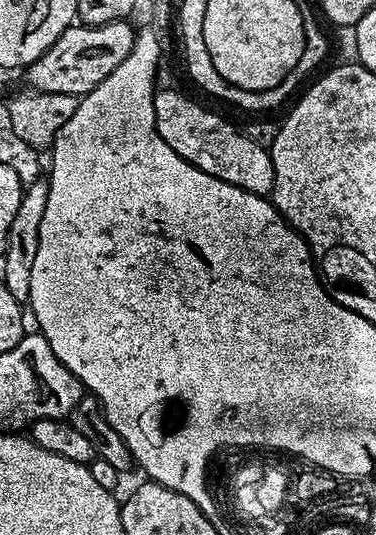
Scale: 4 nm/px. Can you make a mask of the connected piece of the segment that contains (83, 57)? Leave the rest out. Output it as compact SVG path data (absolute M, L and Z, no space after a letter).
M119 21L99 27L70 26L64 33L60 33L57 41L39 59L25 68L24 75L34 86L31 88L38 93L68 93L79 97L87 95L89 91L96 89L96 85L100 85L100 81L104 81L104 77L108 77L108 73L112 73L112 69L116 69L116 65L120 65L120 61L124 61L124 57L128 57L128 53L132 53L136 31L135 28L130 28L130 25L129 22Z

